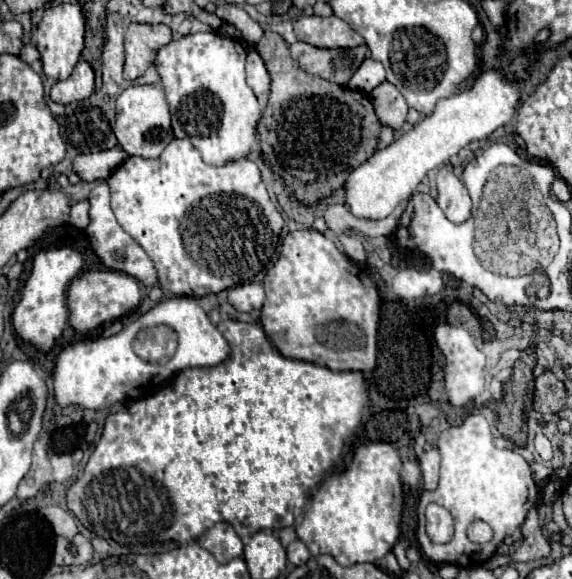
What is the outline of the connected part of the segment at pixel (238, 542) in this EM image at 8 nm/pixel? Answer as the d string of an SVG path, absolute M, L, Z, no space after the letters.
M216 523L198 539L198 543L208 549L220 563L242 557L244 551L244 543L230 523Z

